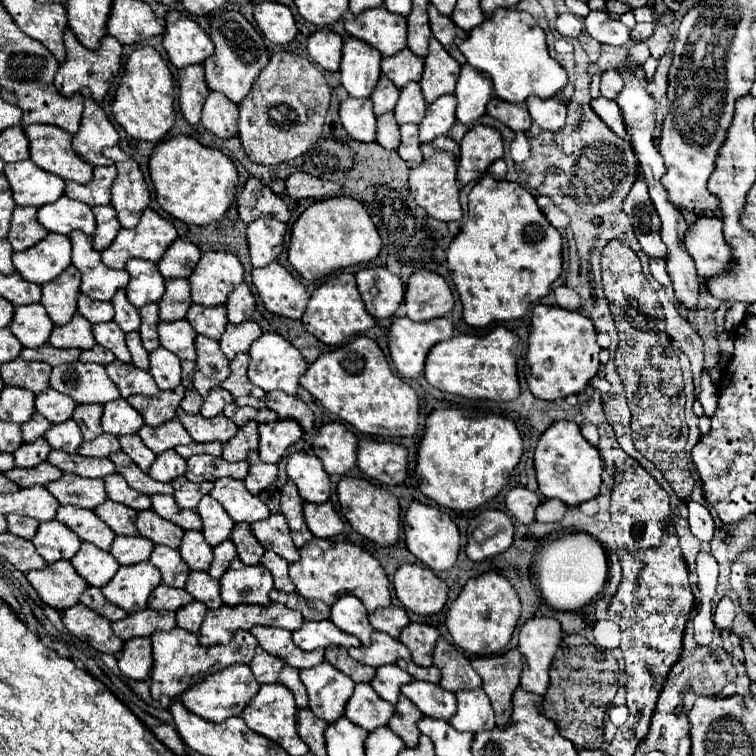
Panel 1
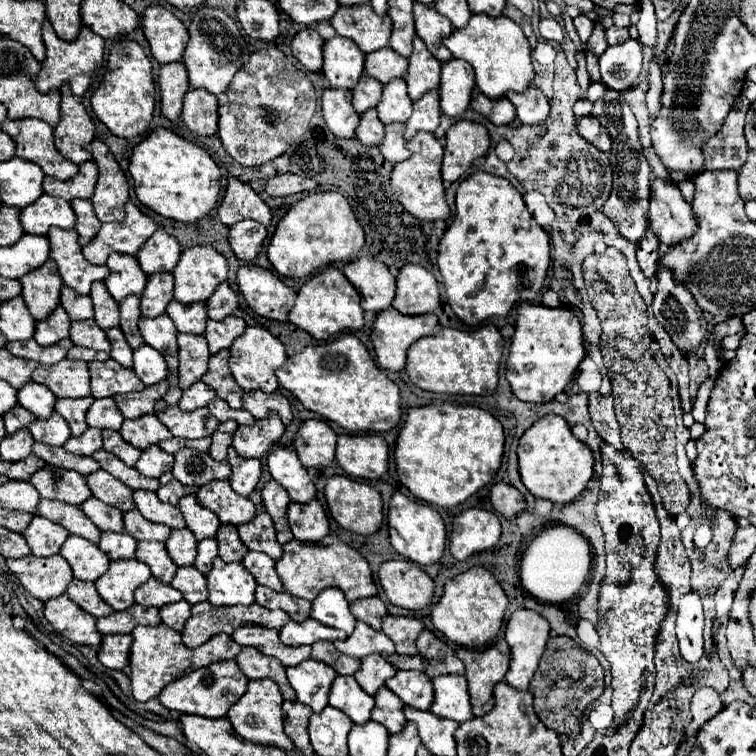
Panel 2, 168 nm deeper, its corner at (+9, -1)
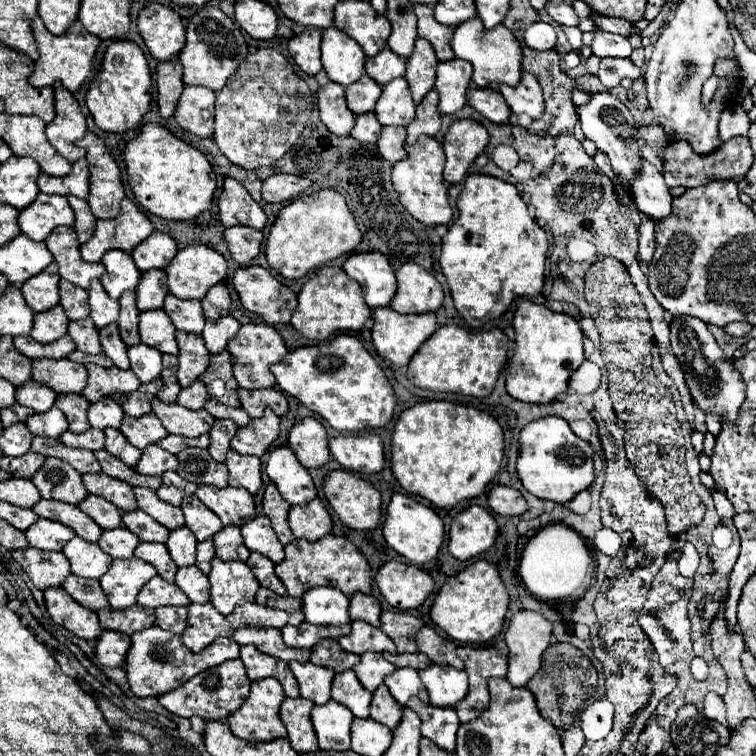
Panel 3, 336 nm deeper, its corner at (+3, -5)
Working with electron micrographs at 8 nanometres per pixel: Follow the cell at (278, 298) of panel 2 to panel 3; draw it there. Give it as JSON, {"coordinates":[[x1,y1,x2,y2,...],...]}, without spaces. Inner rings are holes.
{"coordinates":[[243,266,235,272,233,276,233,286,241,298,241,304,249,310,259,314,267,324,279,324,279,322,289,322,295,308,297,308,297,294,281,284,277,278,273,278,265,268,261,266]]}

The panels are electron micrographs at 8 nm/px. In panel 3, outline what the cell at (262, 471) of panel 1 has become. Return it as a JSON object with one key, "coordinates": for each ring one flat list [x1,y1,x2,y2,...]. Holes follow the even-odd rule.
{"coordinates":[[229,450,225,464,229,470,229,486,239,486,257,494,261,488,261,460,257,456,243,456]]}

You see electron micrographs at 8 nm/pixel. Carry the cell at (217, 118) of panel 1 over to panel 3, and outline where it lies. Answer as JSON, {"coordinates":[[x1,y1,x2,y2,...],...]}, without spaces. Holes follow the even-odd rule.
{"coordinates":[[185,86,175,110,175,120,181,128,207,138,213,128,213,108,215,94,209,88]]}

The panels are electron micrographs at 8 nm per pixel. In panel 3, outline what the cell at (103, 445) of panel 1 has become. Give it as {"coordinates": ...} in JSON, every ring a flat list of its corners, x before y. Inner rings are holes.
{"coordinates":[[89,428,87,432,81,432,81,434,67,430,61,434,61,442,71,448,87,448,87,450,95,452,95,450,103,448,105,434,103,434,103,430,97,430,97,428]]}

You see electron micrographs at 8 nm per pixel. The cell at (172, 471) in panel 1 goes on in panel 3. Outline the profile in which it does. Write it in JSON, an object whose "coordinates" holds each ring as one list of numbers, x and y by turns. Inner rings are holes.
{"coordinates":[[151,444,143,450,141,460,137,462,135,470,139,474,151,474,151,476,161,476,167,470,175,470,177,468,177,460,171,452,159,448,157,444]]}

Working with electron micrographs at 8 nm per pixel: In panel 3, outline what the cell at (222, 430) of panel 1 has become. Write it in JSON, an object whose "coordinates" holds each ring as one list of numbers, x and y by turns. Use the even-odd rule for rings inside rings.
{"coordinates":[[153,398,151,406,153,406,153,412,163,422,163,426,169,434,197,438,201,434,207,434,211,430,211,424,215,422,215,418,205,408,187,410,175,402,165,404,159,398]]}

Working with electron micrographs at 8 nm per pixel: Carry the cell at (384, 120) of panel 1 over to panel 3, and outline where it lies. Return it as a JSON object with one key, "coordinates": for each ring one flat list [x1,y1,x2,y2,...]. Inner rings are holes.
{"coordinates":[[367,112,367,114,359,114,355,120,355,126,351,130,351,136,359,142,365,144,375,144,379,140,379,132,381,132,381,124,377,122,375,112]]}

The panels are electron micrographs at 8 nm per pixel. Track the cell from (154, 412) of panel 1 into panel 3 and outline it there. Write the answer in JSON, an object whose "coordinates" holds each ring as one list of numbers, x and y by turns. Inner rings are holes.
{"coordinates":[[157,378,149,384,141,384,139,390,135,392,129,392,129,394,111,394,111,398,115,402,119,402,119,406,123,408,123,412,127,416,133,416,133,418,139,418,147,412,151,412,151,396,157,396,157,392,161,390,163,386,163,380]]}

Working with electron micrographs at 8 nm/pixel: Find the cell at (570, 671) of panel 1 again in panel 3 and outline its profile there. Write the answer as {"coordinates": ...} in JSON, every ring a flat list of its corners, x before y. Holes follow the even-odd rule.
{"coordinates":[[551,644,543,652,543,662,539,672,527,682,527,688,533,692,537,708,543,718,551,720,557,730,567,730,575,724,579,708,585,708,597,688,597,672,591,666,589,658,571,644]]}

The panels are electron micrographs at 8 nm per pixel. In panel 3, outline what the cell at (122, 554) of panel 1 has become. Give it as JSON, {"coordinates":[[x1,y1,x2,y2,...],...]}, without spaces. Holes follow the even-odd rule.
{"coordinates":[[119,526,115,530,103,530,97,544,103,552,107,552,113,558,131,558,133,550,139,544,139,538,133,532,129,532,127,528]]}

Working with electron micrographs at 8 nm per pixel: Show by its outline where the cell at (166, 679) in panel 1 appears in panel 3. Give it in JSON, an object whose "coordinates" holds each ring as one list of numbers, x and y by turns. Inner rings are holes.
{"coordinates":[[151,626,131,636,131,648,125,656,125,674,131,692,139,698,147,698,147,696,159,696,171,692,179,688,185,680,193,678,195,674,233,658,239,658,239,644,235,644,235,640,231,638,219,638,215,640,215,644,195,654,179,640,177,634,171,634,159,626]]}

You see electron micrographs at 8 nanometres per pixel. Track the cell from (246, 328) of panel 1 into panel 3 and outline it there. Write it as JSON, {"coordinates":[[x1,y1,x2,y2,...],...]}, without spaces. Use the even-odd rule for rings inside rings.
{"coordinates":[[231,314,229,316,223,316,219,320,205,320,205,328,201,332,201,338,205,340,205,348,211,354,225,350,227,340,231,336,235,336,235,332,239,330,239,326,241,324]]}

